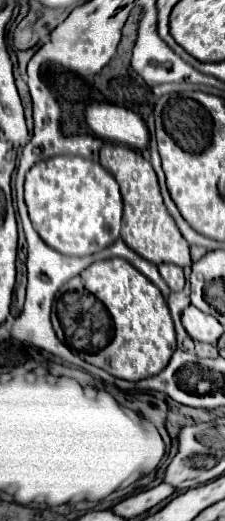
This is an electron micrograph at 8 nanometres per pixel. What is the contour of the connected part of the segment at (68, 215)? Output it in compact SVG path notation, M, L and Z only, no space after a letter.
M55 156L35 164L25 176L25 204L37 234L67 256L97 254L119 238L123 214L120 187L99 162L81 156Z

